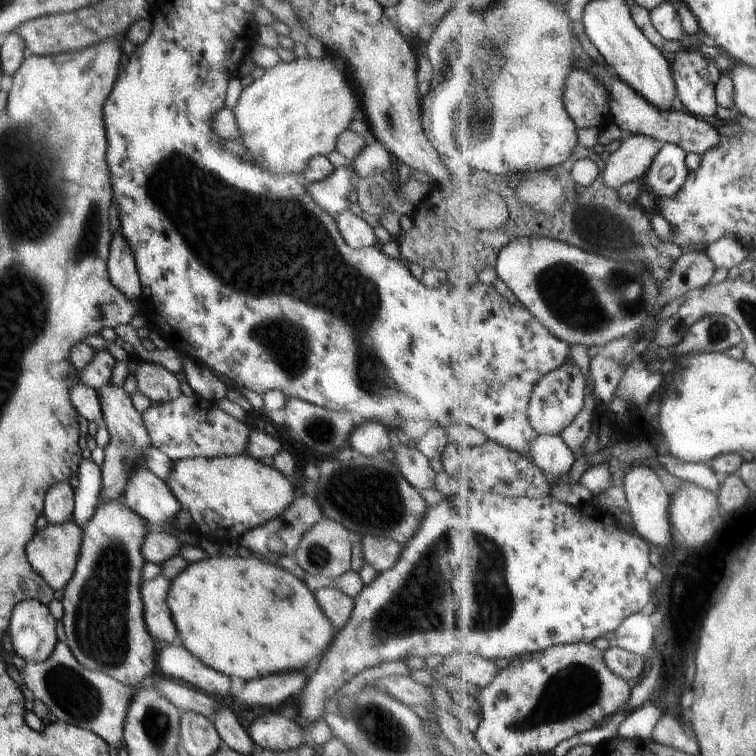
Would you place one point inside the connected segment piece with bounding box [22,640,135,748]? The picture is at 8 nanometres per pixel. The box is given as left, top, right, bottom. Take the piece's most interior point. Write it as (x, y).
(94, 701)

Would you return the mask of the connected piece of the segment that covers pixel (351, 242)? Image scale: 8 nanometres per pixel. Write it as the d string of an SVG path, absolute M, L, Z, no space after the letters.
M348 210L334 216L344 242L353 249L379 246L374 229L362 218Z

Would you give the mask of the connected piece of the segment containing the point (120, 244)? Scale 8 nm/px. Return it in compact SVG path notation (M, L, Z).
M118 229L110 242L109 257L107 261L110 282L122 292L126 298L139 299L142 294L138 269L134 254L124 240L122 232Z

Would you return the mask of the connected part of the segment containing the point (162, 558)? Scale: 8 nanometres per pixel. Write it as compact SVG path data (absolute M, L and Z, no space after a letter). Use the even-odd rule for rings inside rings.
M155 528L146 535L142 542L142 558L148 563L162 565L164 562L178 556L180 548L184 545L183 540Z

